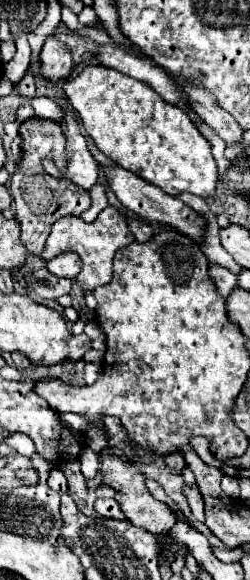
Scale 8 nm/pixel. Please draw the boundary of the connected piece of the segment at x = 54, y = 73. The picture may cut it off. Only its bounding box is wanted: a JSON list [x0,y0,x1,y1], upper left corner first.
[41,34,73,80]

